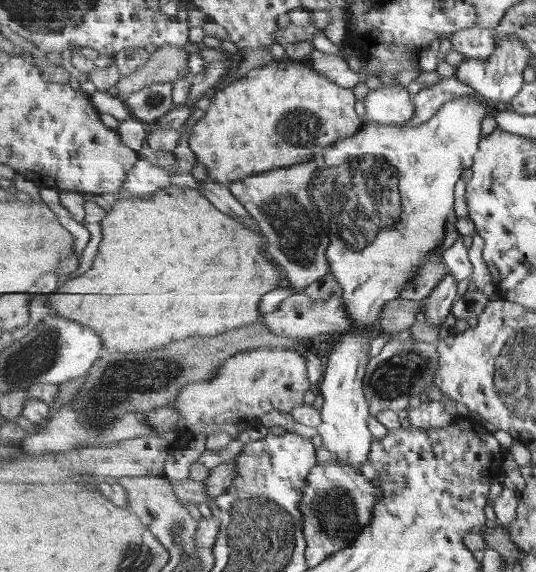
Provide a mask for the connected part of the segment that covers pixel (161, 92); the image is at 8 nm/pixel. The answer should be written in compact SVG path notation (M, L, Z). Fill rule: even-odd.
M173 83L147 86L129 94L124 102L137 120L155 123L175 108Z

